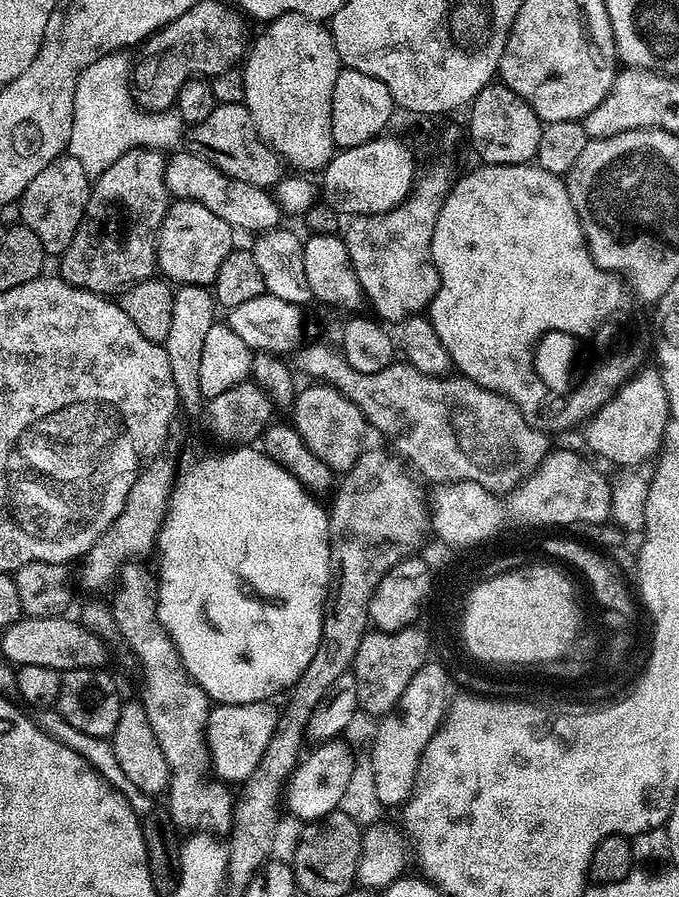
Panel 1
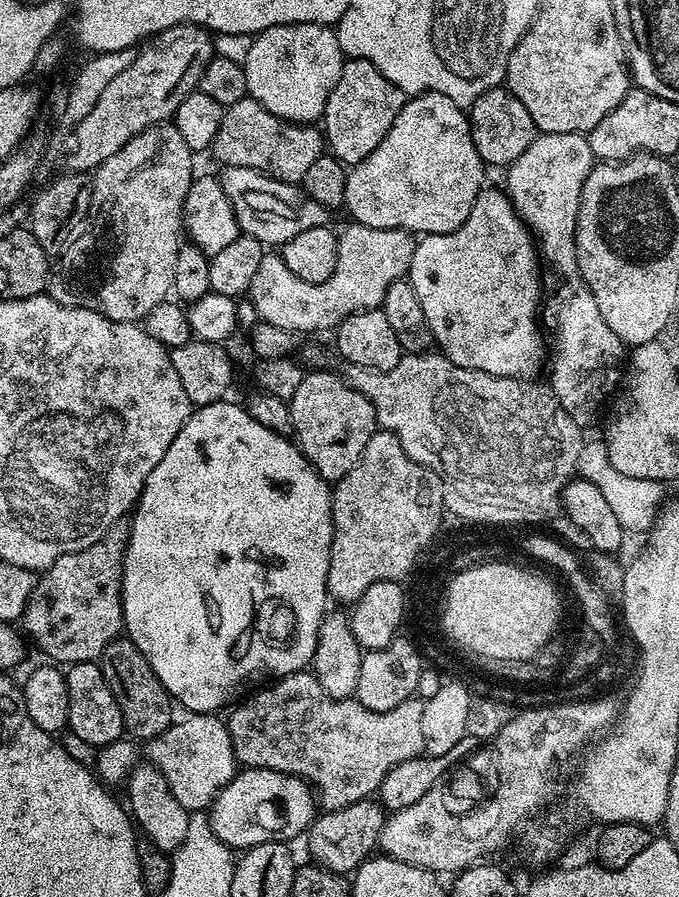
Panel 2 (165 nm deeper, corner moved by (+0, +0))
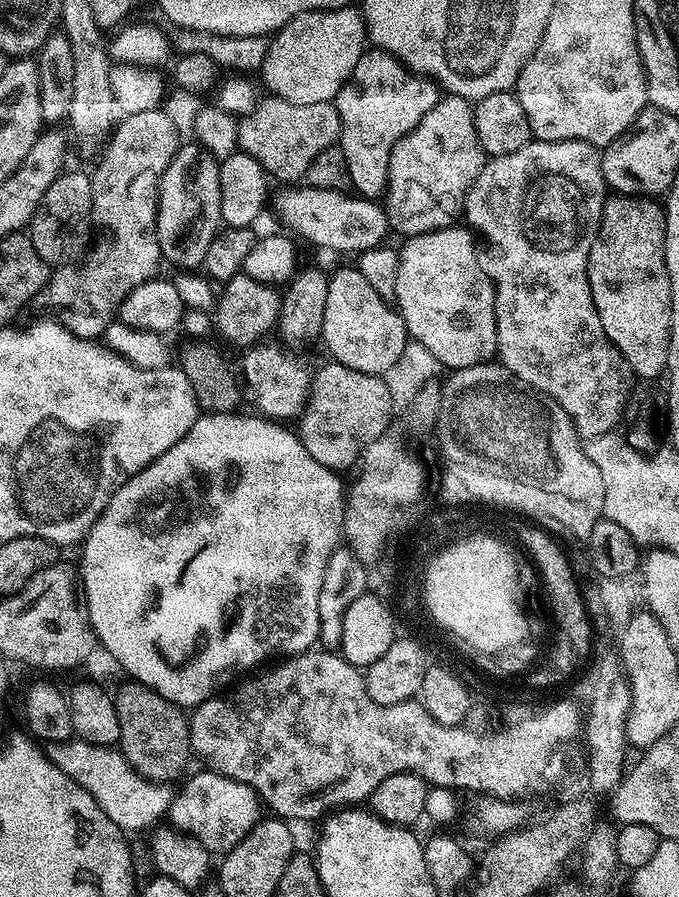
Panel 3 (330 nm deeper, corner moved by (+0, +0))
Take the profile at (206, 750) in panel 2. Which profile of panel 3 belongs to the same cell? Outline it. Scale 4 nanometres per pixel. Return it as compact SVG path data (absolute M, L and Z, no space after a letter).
M79 738L63 740L60 744L47 745L48 760L62 770L62 774L74 778L94 802L125 834L140 834L143 828L151 829L156 819L167 817L172 806L173 789L167 783L148 780L132 768L124 753L106 744L91 744Z

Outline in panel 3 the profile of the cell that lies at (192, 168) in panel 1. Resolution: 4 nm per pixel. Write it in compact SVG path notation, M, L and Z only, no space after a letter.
M288 186L285 192L276 196L276 212L285 224L287 231L301 241L309 240L320 248L329 248L332 252L353 252L359 254L371 248L381 247L385 243L384 235L389 235L388 215L377 201L365 200L359 194L335 192L334 190L318 190L307 186Z

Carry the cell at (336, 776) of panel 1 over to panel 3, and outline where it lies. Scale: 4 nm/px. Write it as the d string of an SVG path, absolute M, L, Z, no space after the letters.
M196 772L173 795L167 819L171 827L187 832L212 854L223 854L238 846L246 834L262 819L262 801L256 791L237 780L226 778L217 772Z

